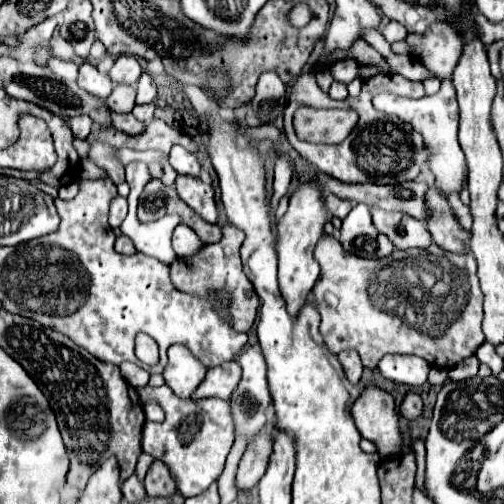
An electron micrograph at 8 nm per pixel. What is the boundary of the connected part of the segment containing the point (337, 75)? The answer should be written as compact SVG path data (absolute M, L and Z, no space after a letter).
M339 60L337 64L331 66L333 78L343 84L349 84L357 76L357 70L359 70L359 64L355 60Z

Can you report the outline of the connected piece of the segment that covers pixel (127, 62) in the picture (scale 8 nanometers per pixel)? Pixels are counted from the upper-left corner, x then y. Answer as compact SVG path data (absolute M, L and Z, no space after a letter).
M123 56L115 62L113 70L111 70L111 78L117 82L117 80L137 80L141 74L141 68L139 68L139 62L135 58L129 58L129 56Z

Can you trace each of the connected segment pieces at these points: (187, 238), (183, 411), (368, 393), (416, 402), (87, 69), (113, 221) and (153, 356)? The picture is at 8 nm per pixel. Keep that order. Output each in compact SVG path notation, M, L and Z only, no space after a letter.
M179 224L173 232L173 250L179 258L187 258L197 254L203 248L203 242L199 240L199 236L185 224Z
M147 384L137 388L137 394L143 404L155 402L165 412L163 424L151 422L149 430L143 430L143 452L155 460L161 460L169 468L177 490L185 498L207 490L209 484L221 476L225 458L233 446L233 420L229 402L219 398L203 398L197 402L181 400L165 384L157 388Z
M367 386L351 404L351 416L363 438L373 440L383 458L395 456L401 446L395 402L389 392Z
M409 390L409 392L405 394L401 406L399 406L399 414L401 414L403 418L407 418L407 420L413 420L413 418L417 418L417 416L421 414L421 410L423 410L421 396L415 394L413 390Z
M83 64L81 68L79 68L79 86L85 90L85 92L89 92L89 94L93 94L93 96L97 96L97 98L107 98L109 94L111 94L111 90L113 90L113 82L111 82L111 78L107 76L107 74L101 74L95 66L91 66L91 64Z
M117 195L110 204L110 212L108 217L109 225L114 228L119 228L128 212L127 198Z
M142 332L138 333L135 338L135 354L145 364L157 364L159 362L159 352L157 352L155 340L151 340L151 336Z

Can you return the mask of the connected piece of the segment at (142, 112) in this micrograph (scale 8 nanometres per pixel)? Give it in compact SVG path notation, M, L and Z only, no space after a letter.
M154 103L136 104L132 110L133 115L140 121L146 122L153 118L156 106Z

